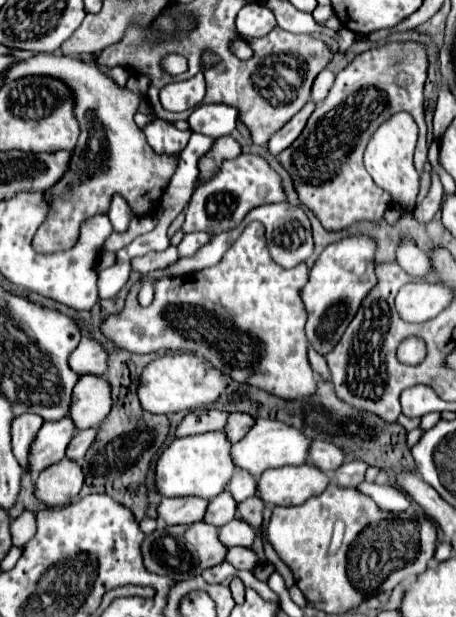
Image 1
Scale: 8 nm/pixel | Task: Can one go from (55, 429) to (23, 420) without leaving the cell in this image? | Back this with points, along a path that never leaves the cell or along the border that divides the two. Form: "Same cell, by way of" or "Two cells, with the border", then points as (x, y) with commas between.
Two cells, with the border (26, 468), (30, 444), (32, 443), (34, 436), (36, 436), (36, 432), (42, 427), (42, 424), (45, 421)

